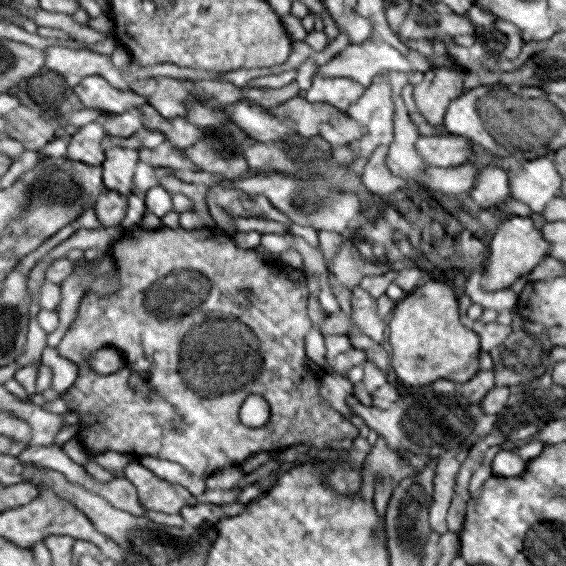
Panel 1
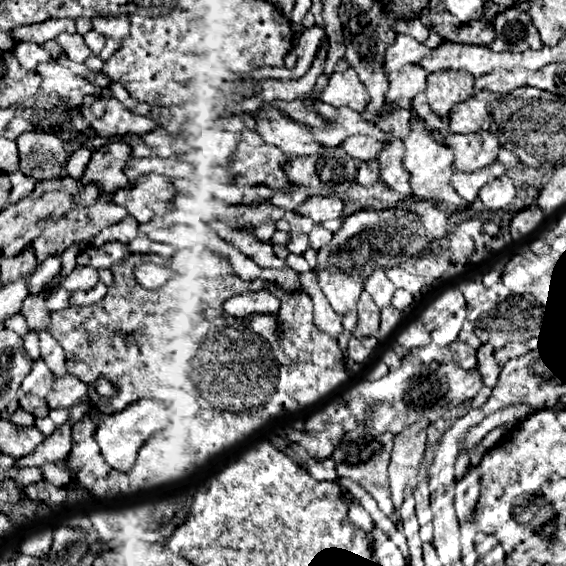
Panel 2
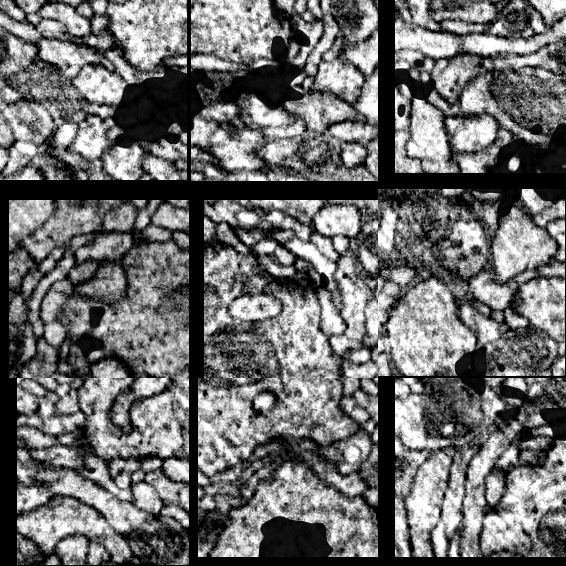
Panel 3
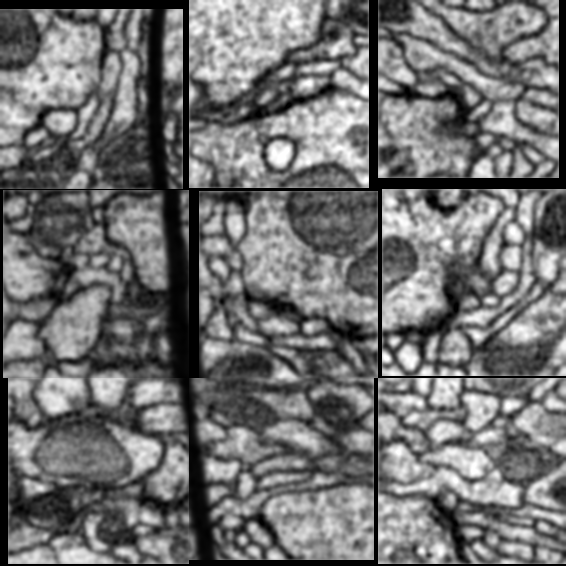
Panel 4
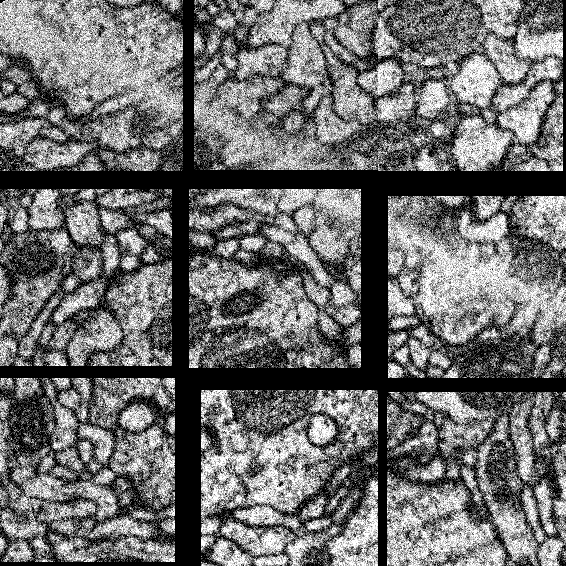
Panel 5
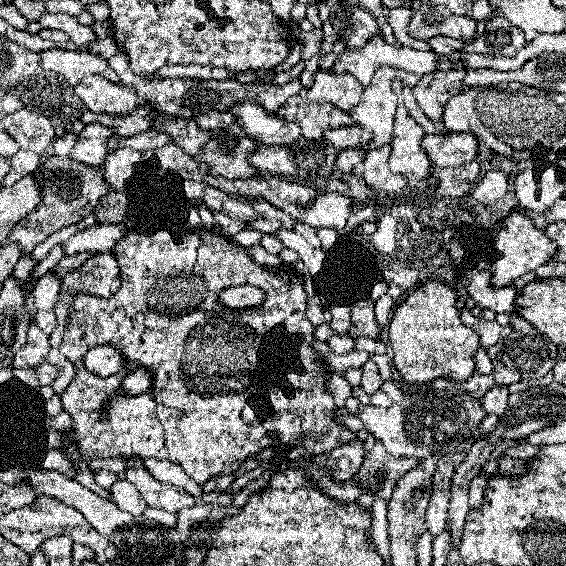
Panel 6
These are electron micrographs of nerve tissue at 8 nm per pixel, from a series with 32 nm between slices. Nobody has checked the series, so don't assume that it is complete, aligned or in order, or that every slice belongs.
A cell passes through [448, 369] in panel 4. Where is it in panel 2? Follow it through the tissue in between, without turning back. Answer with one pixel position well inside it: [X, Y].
[149, 196]

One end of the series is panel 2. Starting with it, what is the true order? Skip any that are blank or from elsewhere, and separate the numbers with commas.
2, 3, 6, 5, 1, 4

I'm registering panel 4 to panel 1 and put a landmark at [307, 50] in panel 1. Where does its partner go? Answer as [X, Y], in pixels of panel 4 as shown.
[243, 511]

